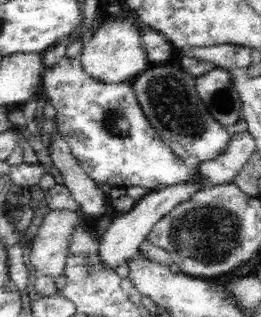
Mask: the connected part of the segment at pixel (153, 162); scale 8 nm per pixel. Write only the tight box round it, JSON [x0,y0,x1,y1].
[40,59,198,191]

